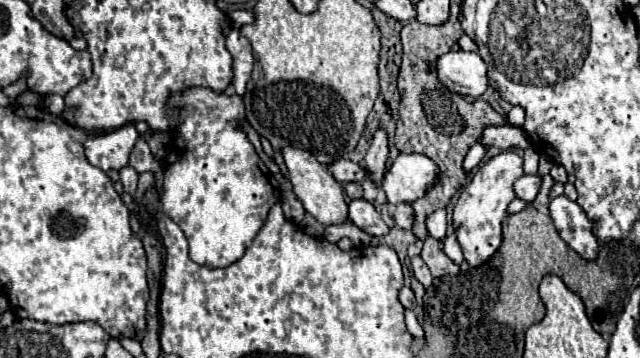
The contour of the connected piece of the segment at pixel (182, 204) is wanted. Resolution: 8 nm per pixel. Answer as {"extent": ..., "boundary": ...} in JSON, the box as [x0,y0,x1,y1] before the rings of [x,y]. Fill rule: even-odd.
{"extent":[161,87,281,267],"boundary":[[[193,87],[193,89],[187,89],[183,95],[173,95],[169,99],[169,107],[181,107],[181,125],[179,129],[175,131],[175,139],[173,139],[173,147],[165,159],[165,169],[163,169],[163,197],[161,197],[161,203],[163,203],[163,213],[167,217],[171,217],[185,233],[187,241],[189,241],[189,257],[199,263],[199,265],[207,265],[207,267],[227,267],[231,263],[235,263],[237,259],[243,257],[245,249],[251,245],[253,237],[257,235],[257,231],[261,229],[265,217],[267,217],[267,211],[281,199],[281,191],[279,191],[279,183],[277,179],[269,173],[269,169],[265,167],[265,163],[259,159],[255,147],[249,143],[249,139],[245,137],[243,131],[237,129],[237,123],[243,119],[243,101],[233,95],[233,97],[227,97],[225,93],[215,93],[211,89],[201,89],[201,87]]]}

